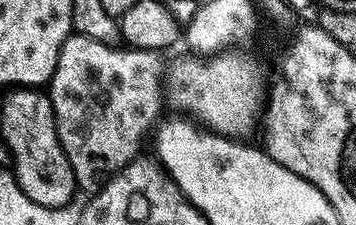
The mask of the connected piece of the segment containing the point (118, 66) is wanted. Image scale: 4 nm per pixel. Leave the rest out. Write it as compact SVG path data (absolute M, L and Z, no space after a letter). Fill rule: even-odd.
M71 35L60 51L56 71L48 82L48 96L54 108L54 122L60 143L74 172L74 184L82 191L97 191L139 156L138 144L158 117L162 105L160 73L150 69L149 49L115 47L103 41Z

